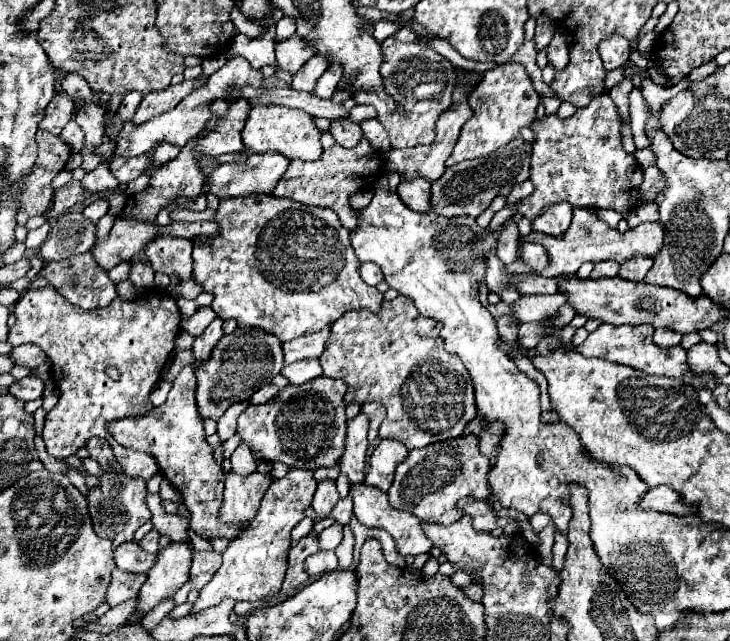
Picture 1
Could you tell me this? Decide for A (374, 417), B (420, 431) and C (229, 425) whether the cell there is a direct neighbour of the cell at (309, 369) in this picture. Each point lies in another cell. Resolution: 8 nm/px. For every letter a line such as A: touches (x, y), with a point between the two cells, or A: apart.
A: apart
B: touches (321, 367)
C: apart

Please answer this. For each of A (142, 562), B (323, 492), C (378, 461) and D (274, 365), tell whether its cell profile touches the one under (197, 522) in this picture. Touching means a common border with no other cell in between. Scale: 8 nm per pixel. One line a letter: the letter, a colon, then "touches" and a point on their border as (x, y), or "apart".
A: apart
B: apart
C: apart
D: touches (194, 397)

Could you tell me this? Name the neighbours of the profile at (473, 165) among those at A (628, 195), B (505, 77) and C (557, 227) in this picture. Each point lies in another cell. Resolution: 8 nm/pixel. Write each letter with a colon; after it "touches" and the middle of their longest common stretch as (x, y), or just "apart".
A: touches (530, 161)
B: touches (482, 156)
C: apart

